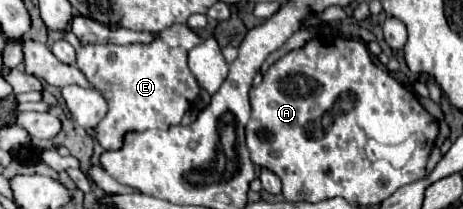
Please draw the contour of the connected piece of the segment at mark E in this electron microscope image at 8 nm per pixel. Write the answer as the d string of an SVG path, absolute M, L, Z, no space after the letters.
M170 25L170 33L158 35L150 43L132 43L132 45L86 45L76 51L76 65L86 75L86 79L94 85L96 91L106 99L108 113L96 125L96 141L104 149L118 149L118 141L126 131L146 131L146 129L168 129L170 125L178 125L182 115L190 109L194 99L200 93L200 87L188 69L186 57L188 51L200 45L202 39L188 25Z

